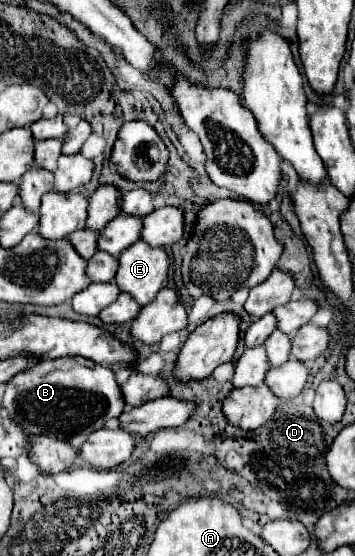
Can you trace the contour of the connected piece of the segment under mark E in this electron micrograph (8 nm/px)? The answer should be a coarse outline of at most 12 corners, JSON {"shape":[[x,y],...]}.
{"shape":[[139,240],[119,254],[115,282],[145,306],[163,288],[169,256]]}

